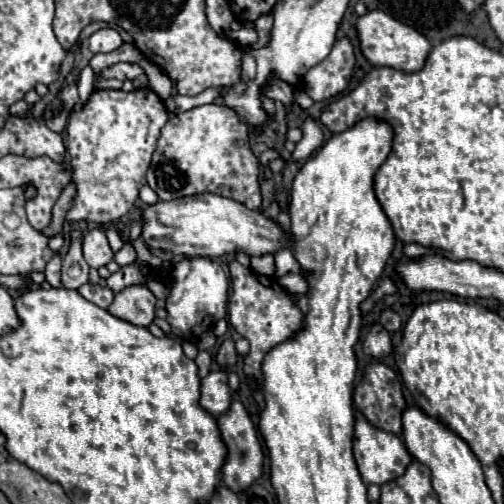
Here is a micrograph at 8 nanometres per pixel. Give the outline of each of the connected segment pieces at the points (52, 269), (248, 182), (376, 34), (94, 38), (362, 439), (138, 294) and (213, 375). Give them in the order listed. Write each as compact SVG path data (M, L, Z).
M54 254L52 256L52 260L48 262L48 266L46 266L46 280L48 280L48 284L50 286L54 286L54 288L58 288L60 286L60 268L62 268L62 260L60 260L60 256L58 254Z
M204 104L170 116L162 128L146 180L162 202L210 192L258 210L262 202L258 176L260 164L250 150L248 124L224 104Z
M372 10L364 16L360 16L356 28L358 28L358 36L360 36L362 54L374 66L388 66L388 68L396 68L402 72L418 72L418 68L422 68L422 64L426 62L426 56L430 54L430 48L432 48L432 44L426 36L422 36L412 26L398 22L396 18L392 18L390 14L382 12L382 10Z
M102 28L102 30L94 32L88 38L88 42L90 42L90 50L94 54L98 54L98 52L112 52L112 50L116 50L122 44L122 38L120 38L120 34L114 28Z
M356 412L356 426L354 426L354 458L364 484L378 484L378 486L402 476L402 472L406 472L406 468L412 462L412 456L408 454L404 442L398 436L374 428L360 412Z
M128 286L114 296L108 312L136 326L148 326L154 320L156 296L146 286Z
M212 370L202 380L202 396L200 396L202 408L206 408L212 416L220 416L222 412L228 410L230 402L232 402L232 396L230 396L226 372L224 370Z

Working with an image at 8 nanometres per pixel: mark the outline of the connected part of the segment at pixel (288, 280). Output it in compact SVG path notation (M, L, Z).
M286 274L286 276L282 276L280 280L280 286L282 288L286 288L288 292L292 292L292 294L298 294L298 296L302 296L302 294L306 294L308 292L308 284L306 284L306 278L304 276L300 276L300 274Z

